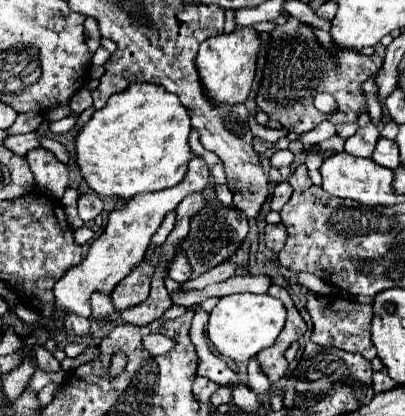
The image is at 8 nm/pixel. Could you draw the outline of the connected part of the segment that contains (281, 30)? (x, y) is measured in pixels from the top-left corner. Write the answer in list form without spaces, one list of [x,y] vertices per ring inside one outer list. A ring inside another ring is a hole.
[[[287,17],[281,21],[271,33],[269,49],[267,49],[267,61],[263,69],[263,77],[255,95],[257,107],[269,115],[269,119],[279,121],[283,127],[295,131],[295,133],[307,133],[313,127],[317,127],[323,119],[329,119],[331,123],[353,123],[357,121],[361,111],[367,111],[365,97],[361,93],[361,85],[375,75],[383,59],[377,55],[361,55],[357,51],[339,53],[337,57],[337,69],[331,69],[331,53],[317,41],[315,33],[309,25],[301,23],[295,17]],[[315,93],[331,93],[339,105],[337,113],[323,115],[315,109],[313,97]]]

